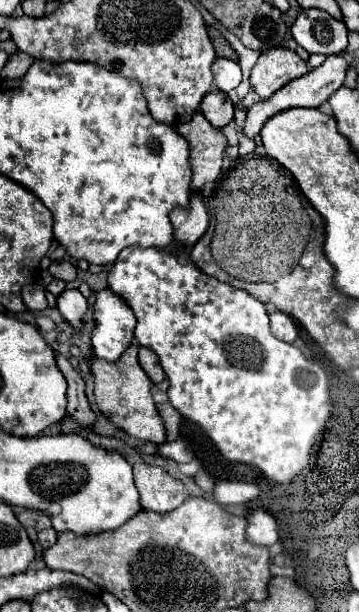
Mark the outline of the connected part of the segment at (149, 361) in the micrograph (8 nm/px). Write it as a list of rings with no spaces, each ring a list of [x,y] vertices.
[[[140,347],[138,357],[140,357],[140,365],[142,365],[142,369],[144,369],[146,375],[152,379],[152,383],[160,383],[160,381],[164,379],[164,369],[160,367],[158,355],[156,355],[152,349]]]

